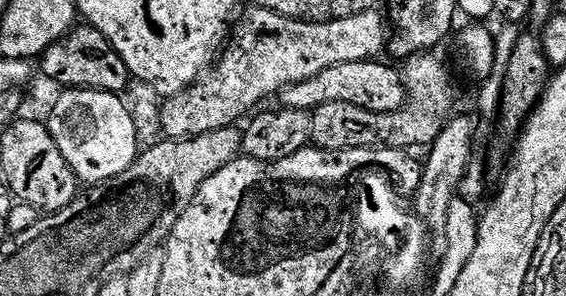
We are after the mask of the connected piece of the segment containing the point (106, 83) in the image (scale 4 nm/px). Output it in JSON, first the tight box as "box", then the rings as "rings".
{"box":[41,24,133,95],"rings":[[[86,24],[76,25],[48,47],[41,55],[41,62],[41,73],[51,76],[56,87],[68,90],[100,90],[122,95],[133,78],[127,62],[111,46],[111,41],[97,27]]]}

